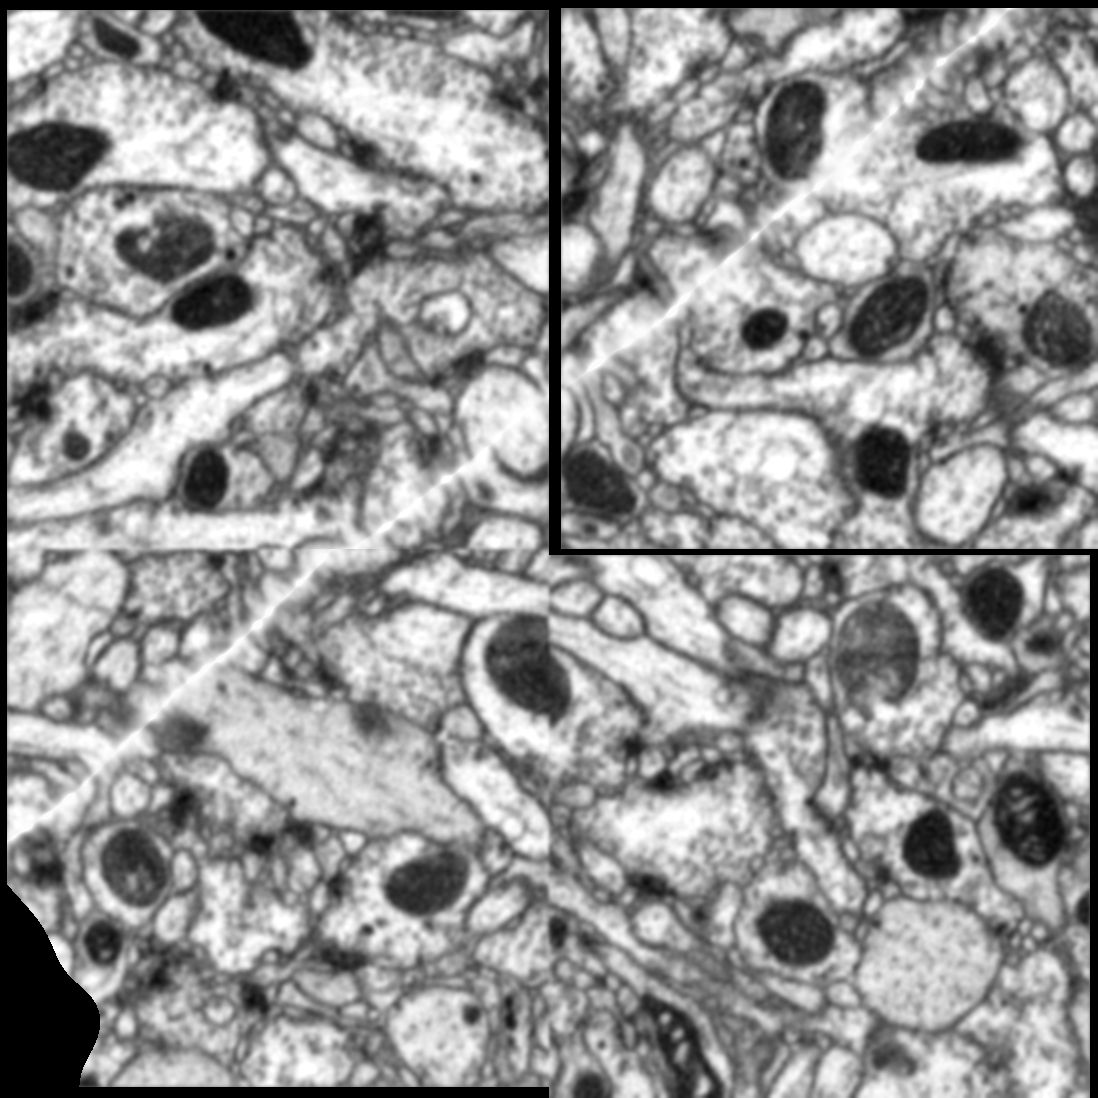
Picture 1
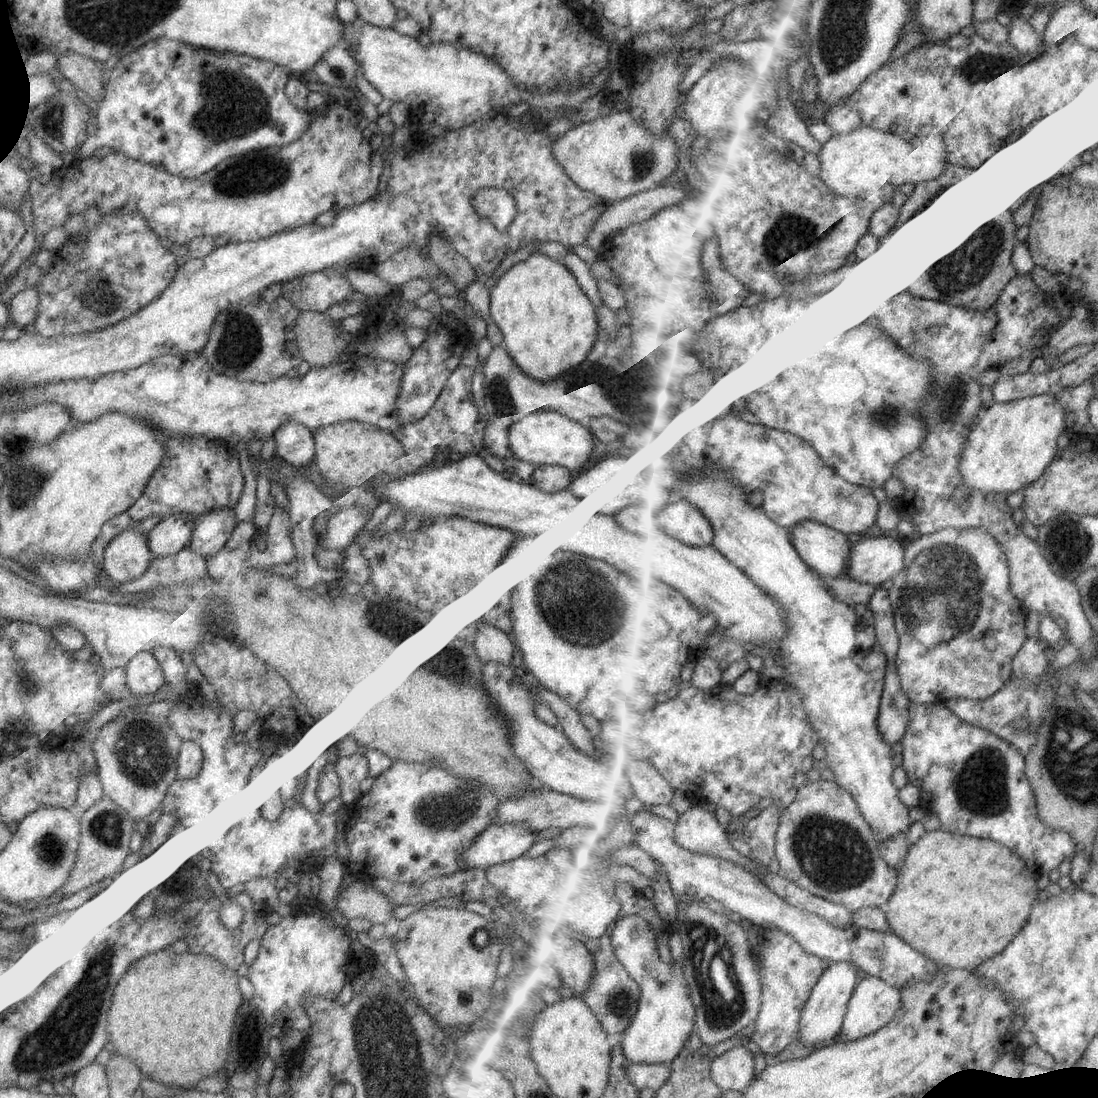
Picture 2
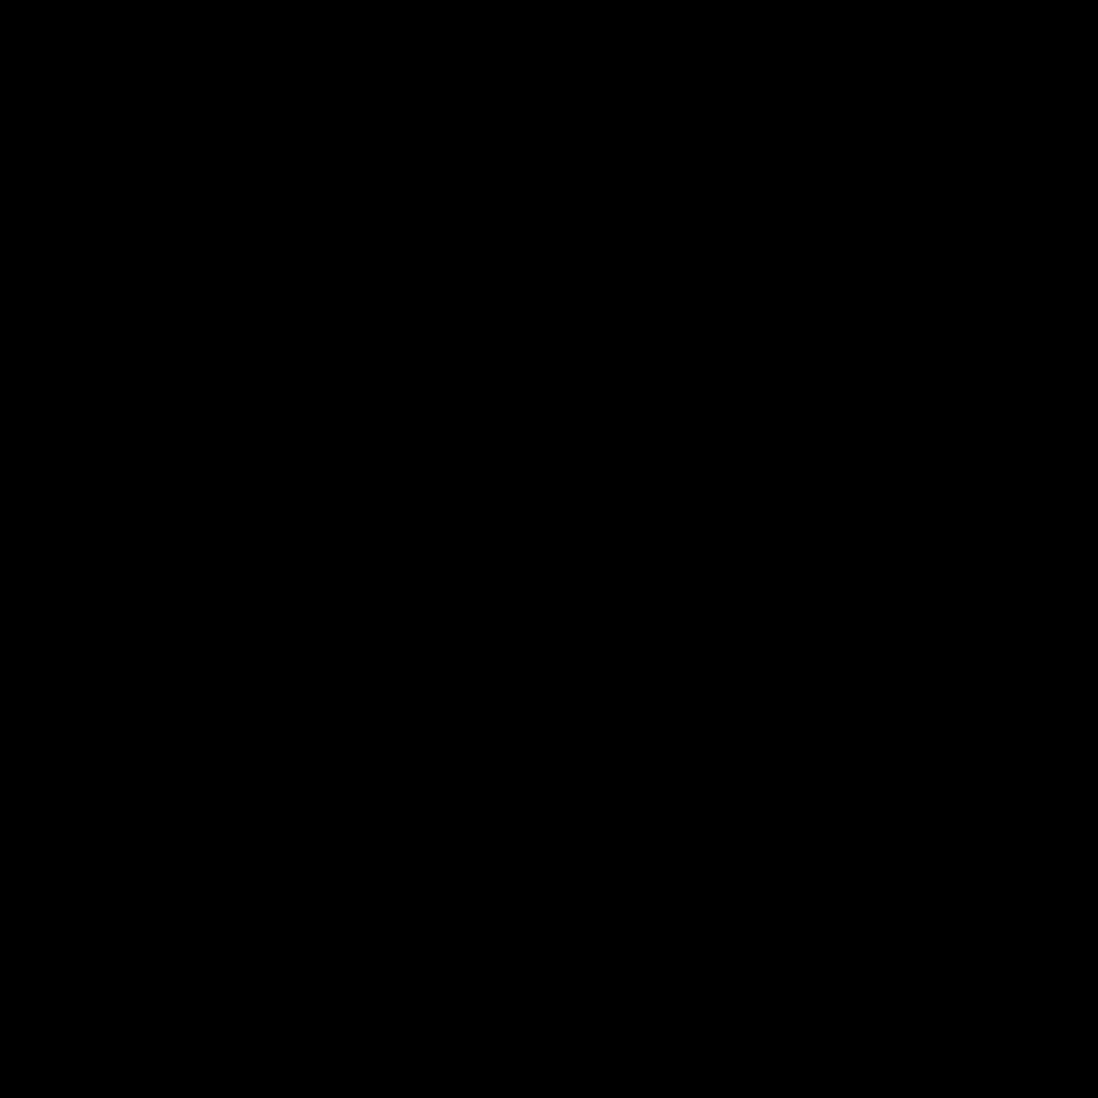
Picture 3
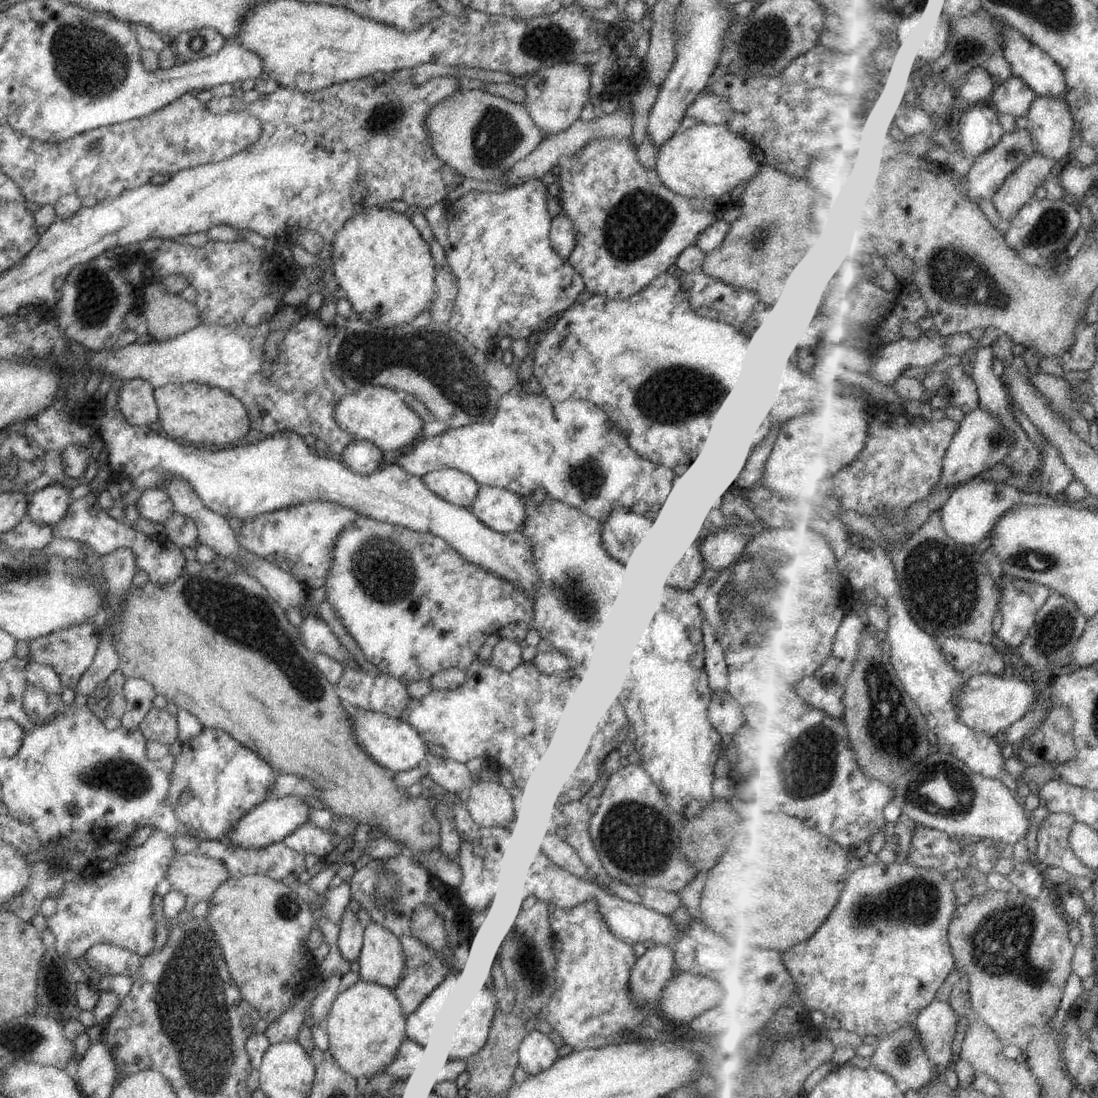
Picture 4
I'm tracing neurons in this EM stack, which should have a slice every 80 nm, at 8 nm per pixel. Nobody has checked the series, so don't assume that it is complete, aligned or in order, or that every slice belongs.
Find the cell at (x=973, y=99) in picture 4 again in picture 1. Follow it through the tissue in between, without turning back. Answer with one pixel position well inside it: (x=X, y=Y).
(x=1077, y=136)

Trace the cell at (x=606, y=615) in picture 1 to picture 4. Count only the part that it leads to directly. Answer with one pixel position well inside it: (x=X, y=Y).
(x=503, y=512)

